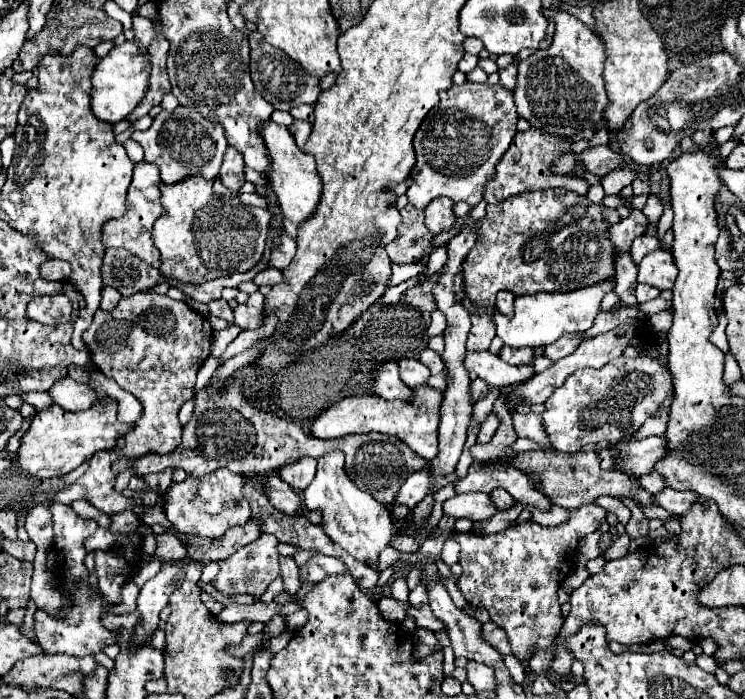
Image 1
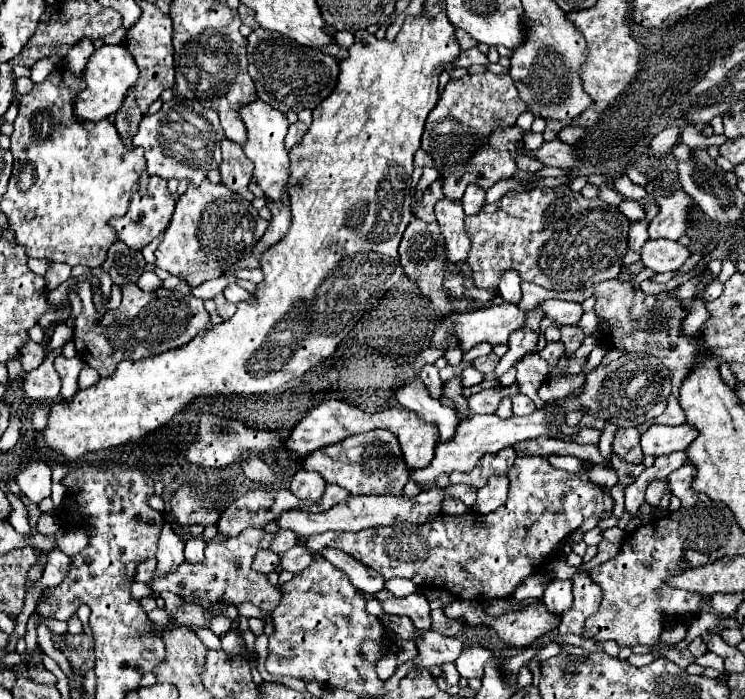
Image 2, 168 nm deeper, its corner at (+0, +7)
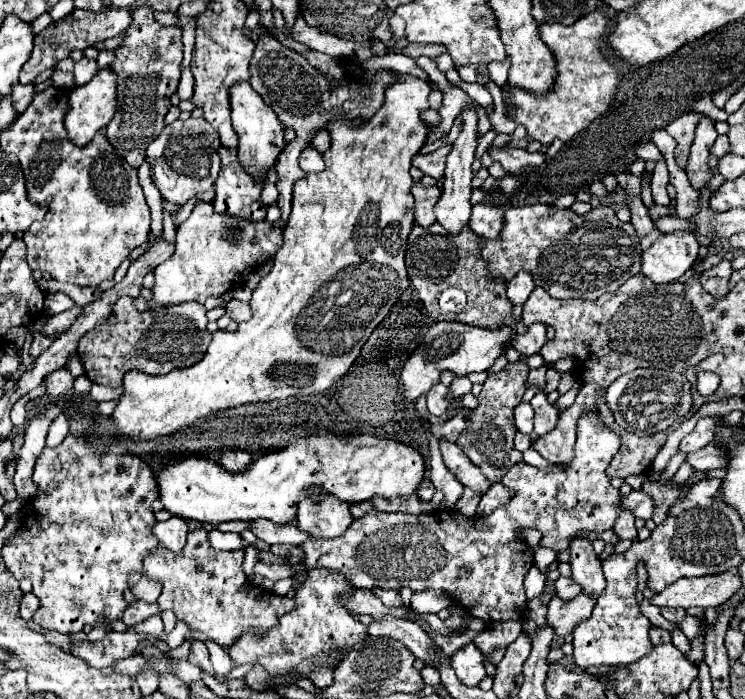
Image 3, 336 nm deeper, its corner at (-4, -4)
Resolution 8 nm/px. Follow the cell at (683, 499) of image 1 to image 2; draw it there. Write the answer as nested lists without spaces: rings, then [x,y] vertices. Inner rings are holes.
[[[652,481],[650,487],[646,489],[646,497],[644,497],[646,503],[650,503],[652,507],[656,507],[660,503],[662,495],[664,495],[664,487],[666,487],[664,481]]]

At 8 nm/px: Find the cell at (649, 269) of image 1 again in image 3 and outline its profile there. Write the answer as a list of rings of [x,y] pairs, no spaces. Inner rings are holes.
[[[686,230],[664,234],[642,254],[642,274],[656,284],[674,282],[696,262],[698,246]]]

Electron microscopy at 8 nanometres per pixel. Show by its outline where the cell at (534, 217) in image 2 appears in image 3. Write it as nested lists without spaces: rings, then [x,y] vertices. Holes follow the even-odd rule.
[[[550,204],[508,208],[504,226],[496,240],[480,240],[480,258],[494,278],[512,280],[520,270],[532,274],[534,284],[542,286],[552,298],[596,300],[640,272],[640,238],[630,222],[620,222],[610,206],[592,208],[580,216],[570,208],[558,210]]]

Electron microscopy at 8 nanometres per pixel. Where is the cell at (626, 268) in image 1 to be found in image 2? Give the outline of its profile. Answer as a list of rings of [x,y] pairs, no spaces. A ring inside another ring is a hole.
[[[640,219],[640,221],[632,221],[630,225],[630,249],[634,251],[640,251],[642,245],[648,241],[648,219]]]

